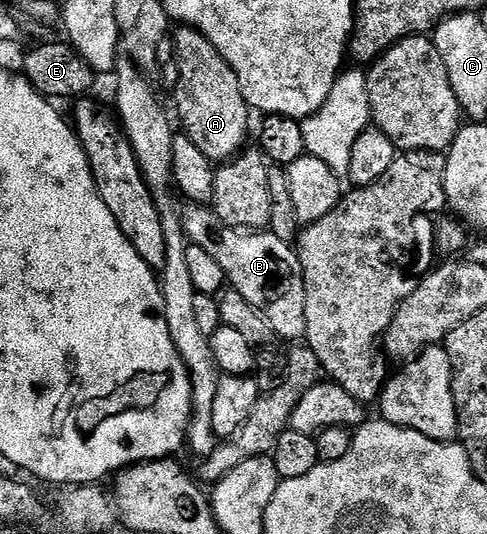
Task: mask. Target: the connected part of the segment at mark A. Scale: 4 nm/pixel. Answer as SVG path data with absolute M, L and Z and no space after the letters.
M186 26L176 29L175 64L179 67L179 89L175 92L175 100L179 103L182 131L205 158L226 162L239 154L247 140L249 109L241 94L239 79L205 34Z

